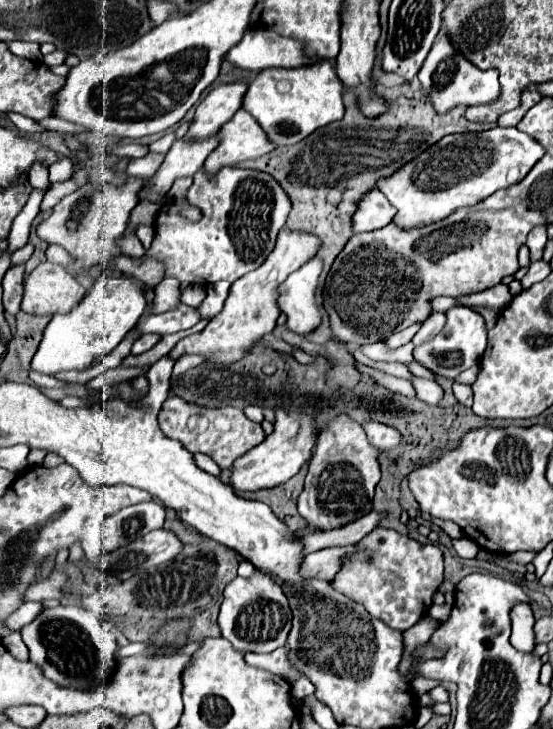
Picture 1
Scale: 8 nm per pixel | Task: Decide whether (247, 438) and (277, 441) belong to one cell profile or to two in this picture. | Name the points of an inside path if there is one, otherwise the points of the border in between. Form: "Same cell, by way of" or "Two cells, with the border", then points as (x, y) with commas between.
Two cells, with the border (232, 470), (234, 462), (245, 455), (247, 451), (253, 450), (253, 447), (260, 445), (266, 439), (266, 436)

